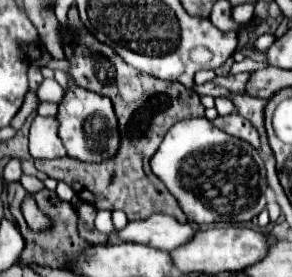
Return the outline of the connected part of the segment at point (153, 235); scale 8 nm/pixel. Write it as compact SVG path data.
M150 215L142 221L128 221L124 229L116 229L114 233L126 243L140 243L162 251L172 251L174 247L190 241L194 231L196 229L190 223L178 223L170 215Z

